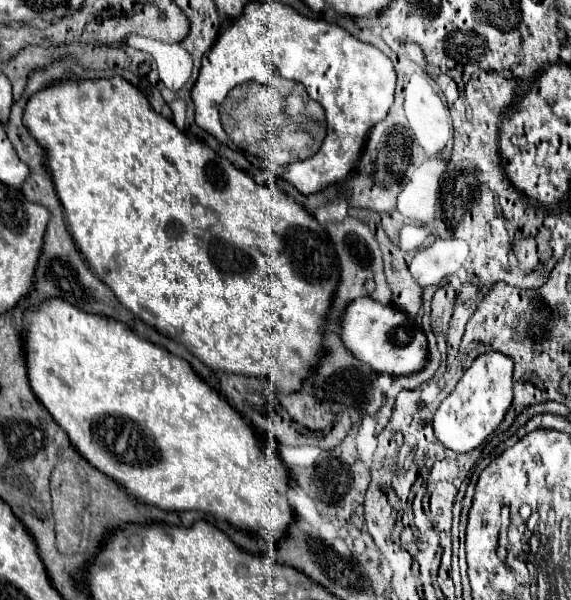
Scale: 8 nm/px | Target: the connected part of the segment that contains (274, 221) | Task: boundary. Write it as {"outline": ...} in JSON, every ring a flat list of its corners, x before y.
{"outline":[[118,75,112,79,70,77,40,89,26,103,24,125,46,153,46,165,54,181,58,199,64,207,68,231,72,233,80,255,90,265,90,269,98,277,102,277,102,281,112,289,122,307,132,311,146,325,154,327,162,335,184,345,190,353,194,353,194,357,198,357,198,361,202,361,212,371,244,377,268,377,282,393,294,391,298,389,298,385,302,385,302,377,310,373,310,369,314,369,314,365,318,363,326,315,330,311,340,277,340,265,328,233,302,205,294,203,276,187,254,183,250,175,224,161,206,143,194,137,188,139,188,135,180,131,170,119,156,113,148,99,134,85]]}

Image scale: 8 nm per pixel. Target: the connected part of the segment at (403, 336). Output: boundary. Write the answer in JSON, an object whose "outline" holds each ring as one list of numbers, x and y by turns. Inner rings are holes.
{"outline":[[360,297,352,301,342,317,340,317,340,339,344,347,362,363,370,365,376,373,386,373,392,377,410,375,420,371,426,365,426,337,416,325,416,321,410,321,406,313,400,313,398,309,390,305,382,305,370,297]]}

